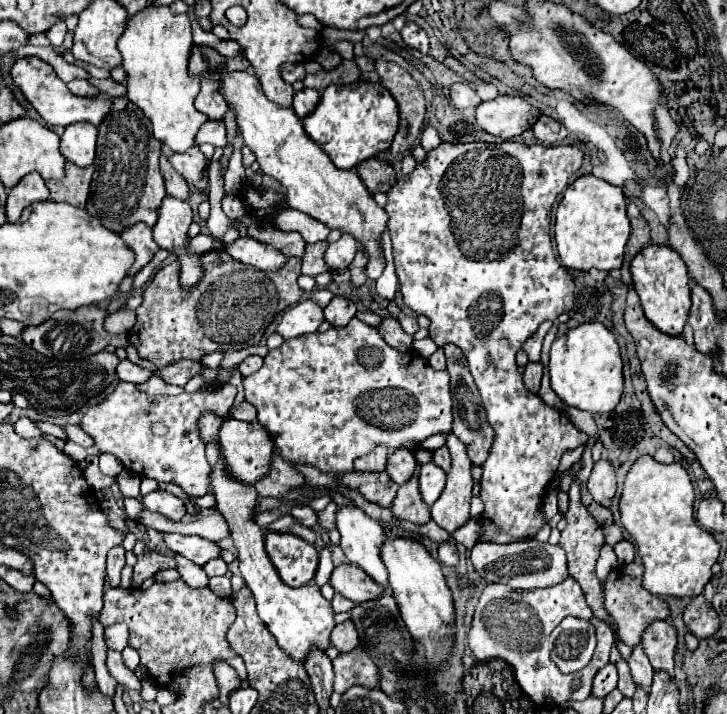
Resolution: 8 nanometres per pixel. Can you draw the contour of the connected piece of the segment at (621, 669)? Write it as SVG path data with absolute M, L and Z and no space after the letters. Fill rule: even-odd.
M620 658L620 664L616 664L618 668L618 690L624 694L624 698L632 698L634 692L636 692L636 686L634 686L634 680L630 676L630 670L628 670L628 662L624 658Z

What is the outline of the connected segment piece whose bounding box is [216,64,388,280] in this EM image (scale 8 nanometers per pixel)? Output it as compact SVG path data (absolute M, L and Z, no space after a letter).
M220 64L216 76L220 78L220 94L236 114L236 124L244 144L254 152L260 170L286 188L288 206L328 224L330 228L340 228L342 232L352 234L370 256L366 266L368 278L378 280L386 266L380 234L386 228L388 214L378 208L356 170L336 168L324 150L304 132L302 120L294 110L280 108L264 96L260 80L254 74L248 74L246 70L228 70L226 64Z

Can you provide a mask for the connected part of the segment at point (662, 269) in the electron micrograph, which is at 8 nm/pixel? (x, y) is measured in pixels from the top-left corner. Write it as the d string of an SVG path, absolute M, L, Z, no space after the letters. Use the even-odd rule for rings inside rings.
M662 244L644 246L632 260L632 288L640 296L646 318L666 334L682 334L690 312L690 276L676 250Z

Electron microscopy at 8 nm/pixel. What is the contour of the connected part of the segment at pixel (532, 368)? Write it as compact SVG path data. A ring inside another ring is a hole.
M528 362L526 364L526 370L524 370L524 386L530 390L530 392L538 392L540 388L540 380L542 380L542 362Z

